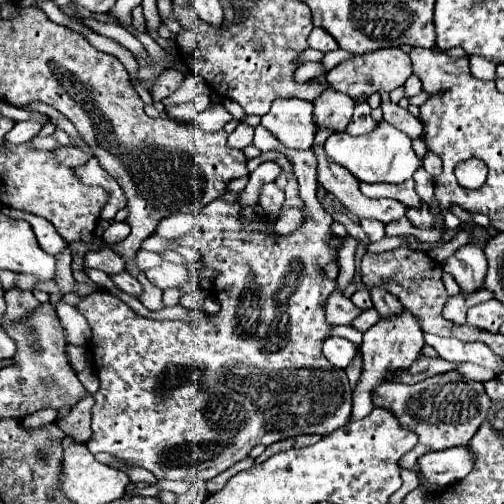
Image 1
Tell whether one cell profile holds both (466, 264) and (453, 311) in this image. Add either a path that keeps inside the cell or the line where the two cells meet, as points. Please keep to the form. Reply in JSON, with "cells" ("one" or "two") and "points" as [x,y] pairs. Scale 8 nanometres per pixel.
{"cells":"two","points":[[461,289],[473,290],[483,287]]}

